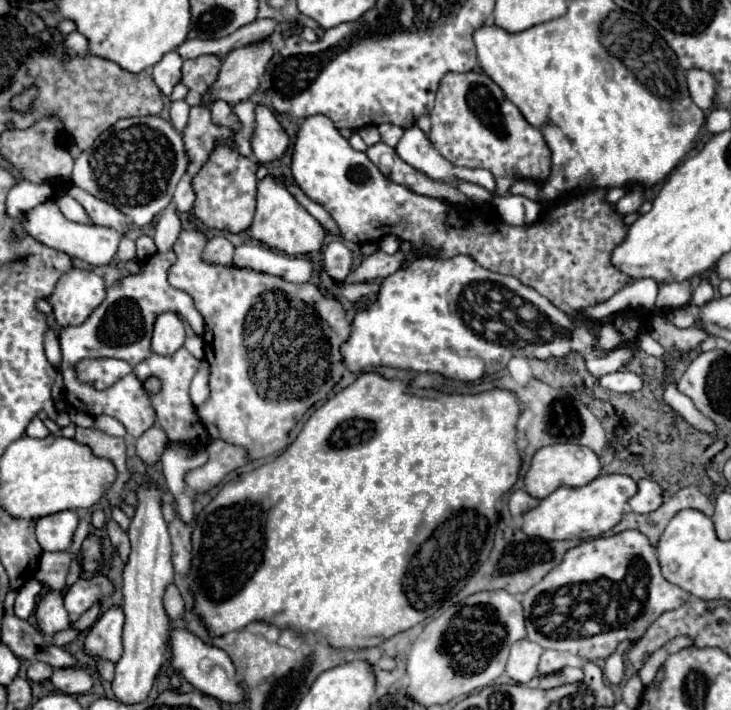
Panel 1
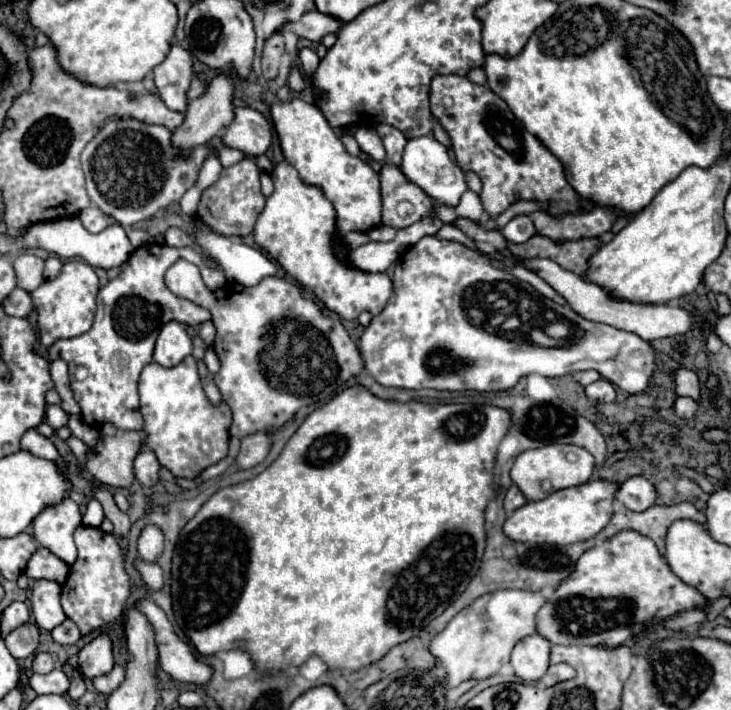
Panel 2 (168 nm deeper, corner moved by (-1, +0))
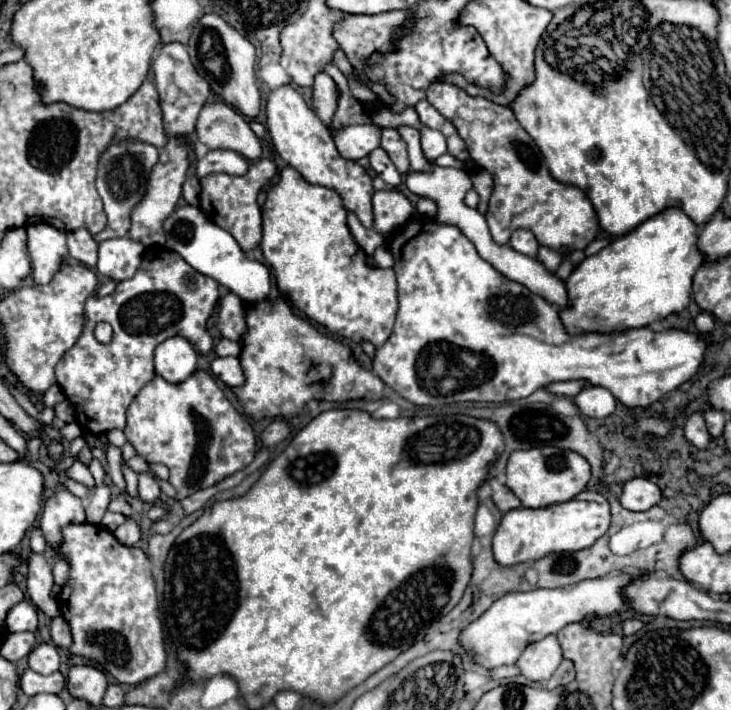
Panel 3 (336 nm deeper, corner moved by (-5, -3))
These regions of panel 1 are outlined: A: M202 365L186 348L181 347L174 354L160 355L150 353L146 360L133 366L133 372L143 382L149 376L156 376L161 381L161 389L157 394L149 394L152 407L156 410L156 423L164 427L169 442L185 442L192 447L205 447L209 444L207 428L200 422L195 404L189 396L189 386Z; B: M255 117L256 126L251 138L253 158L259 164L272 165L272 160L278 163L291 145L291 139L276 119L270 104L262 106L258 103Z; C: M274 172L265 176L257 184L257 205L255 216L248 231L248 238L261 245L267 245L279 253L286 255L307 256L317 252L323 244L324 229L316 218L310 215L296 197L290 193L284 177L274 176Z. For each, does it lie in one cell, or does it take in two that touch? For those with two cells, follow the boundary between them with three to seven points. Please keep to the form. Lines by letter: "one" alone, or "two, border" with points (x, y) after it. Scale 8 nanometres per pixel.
A: one
B: one
C: one

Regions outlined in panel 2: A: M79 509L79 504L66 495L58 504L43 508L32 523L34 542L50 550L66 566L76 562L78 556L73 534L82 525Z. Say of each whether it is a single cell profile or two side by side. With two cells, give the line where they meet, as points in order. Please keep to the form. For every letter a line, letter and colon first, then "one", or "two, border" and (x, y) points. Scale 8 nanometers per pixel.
A: one

